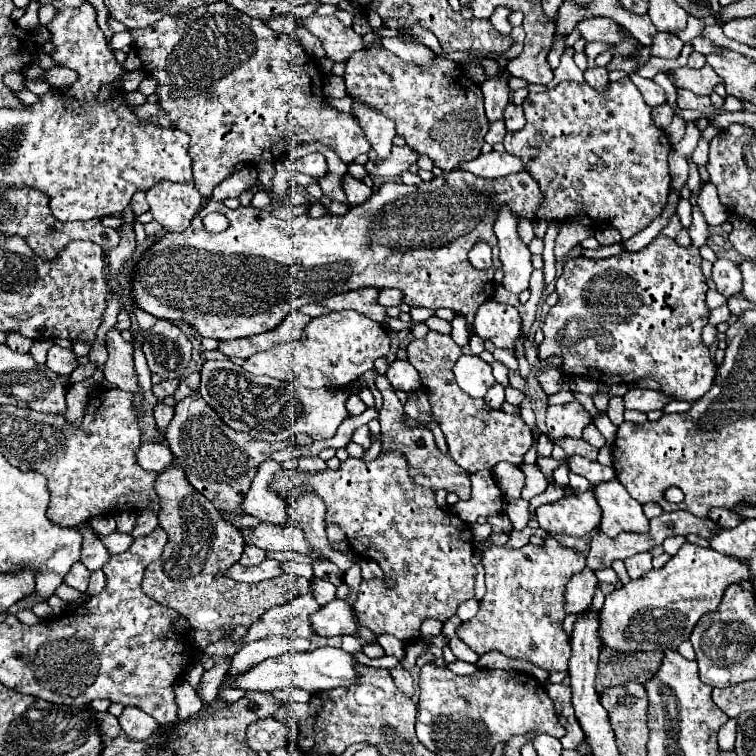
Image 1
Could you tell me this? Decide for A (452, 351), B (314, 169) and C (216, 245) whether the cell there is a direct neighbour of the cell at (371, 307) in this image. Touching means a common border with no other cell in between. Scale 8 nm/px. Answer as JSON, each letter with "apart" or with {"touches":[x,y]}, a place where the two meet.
{"A":"apart","B":"apart","C":{"touches":[351,290]}}

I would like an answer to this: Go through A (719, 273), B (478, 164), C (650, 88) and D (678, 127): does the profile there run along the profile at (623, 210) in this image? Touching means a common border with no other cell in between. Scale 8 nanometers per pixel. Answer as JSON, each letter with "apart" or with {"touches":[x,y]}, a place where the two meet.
{"A":"apart","B":{"touches":[517,156]},"C":{"touches":[639,92]},"D":{"touches":[667,137]}}

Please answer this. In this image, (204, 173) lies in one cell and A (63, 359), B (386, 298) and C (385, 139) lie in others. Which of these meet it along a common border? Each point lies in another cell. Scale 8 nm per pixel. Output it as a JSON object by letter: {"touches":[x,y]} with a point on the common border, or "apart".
{"A":"apart","B":"apart","C":{"touches":[362,130]}}

